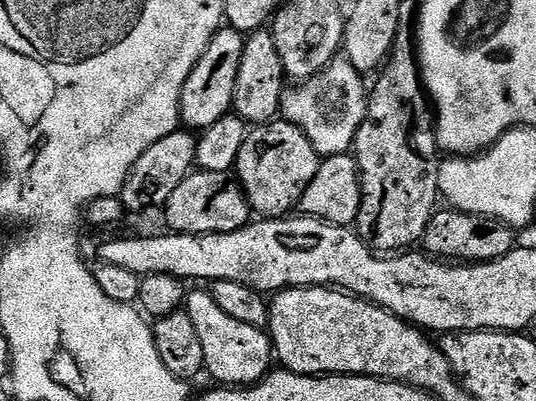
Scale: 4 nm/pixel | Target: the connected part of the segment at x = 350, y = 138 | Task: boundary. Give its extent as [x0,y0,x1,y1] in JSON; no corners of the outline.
[280,58,369,157]

